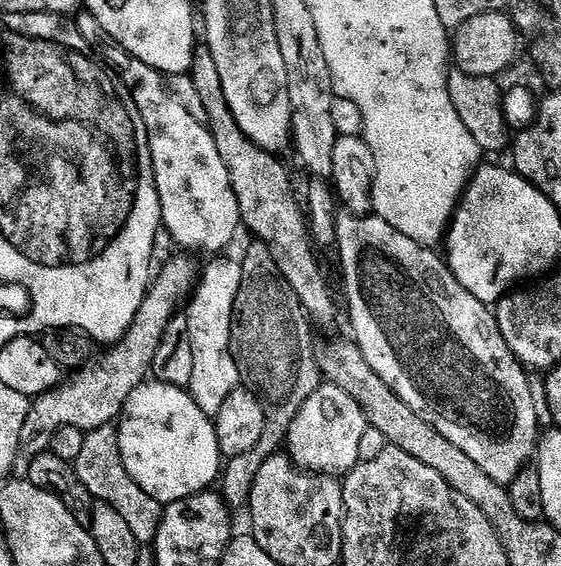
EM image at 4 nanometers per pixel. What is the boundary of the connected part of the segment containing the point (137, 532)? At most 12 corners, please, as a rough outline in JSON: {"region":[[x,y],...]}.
{"region":[[122,429],[87,432],[76,473],[97,502],[153,544],[164,510],[124,475]]}

